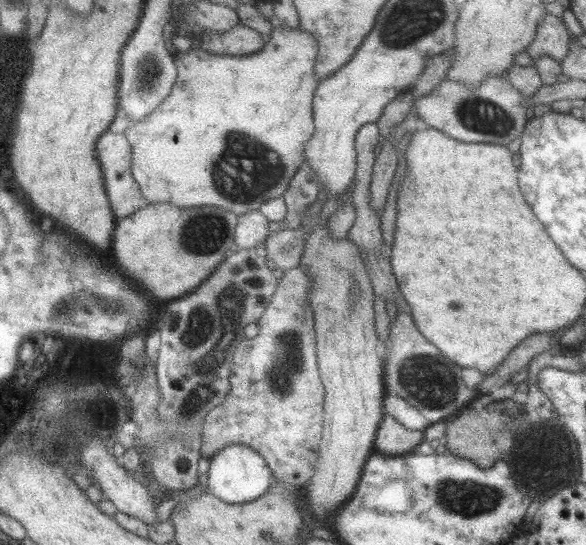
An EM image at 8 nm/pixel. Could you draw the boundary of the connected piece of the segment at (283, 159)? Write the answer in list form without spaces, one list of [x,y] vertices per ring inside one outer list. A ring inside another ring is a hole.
[[[275,24],[271,27],[271,34],[267,41],[264,42],[263,48],[259,52],[248,55],[230,55],[205,52],[201,48],[189,48],[187,52],[173,54],[173,64],[176,68],[176,77],[174,78],[169,96],[149,114],[143,116],[139,122],[131,122],[126,126],[124,135],[129,144],[131,144],[130,168],[141,196],[149,203],[169,203],[185,208],[199,204],[211,204],[211,206],[221,206],[225,210],[234,212],[237,216],[240,214],[258,210],[259,205],[267,199],[281,197],[283,192],[291,182],[295,171],[304,163],[303,146],[305,142],[312,137],[314,131],[313,112],[311,110],[312,98],[318,85],[314,66],[317,56],[317,42],[309,34],[309,31],[303,32],[299,26],[289,28],[285,25]],[[219,192],[233,200],[231,204],[219,204]]]

